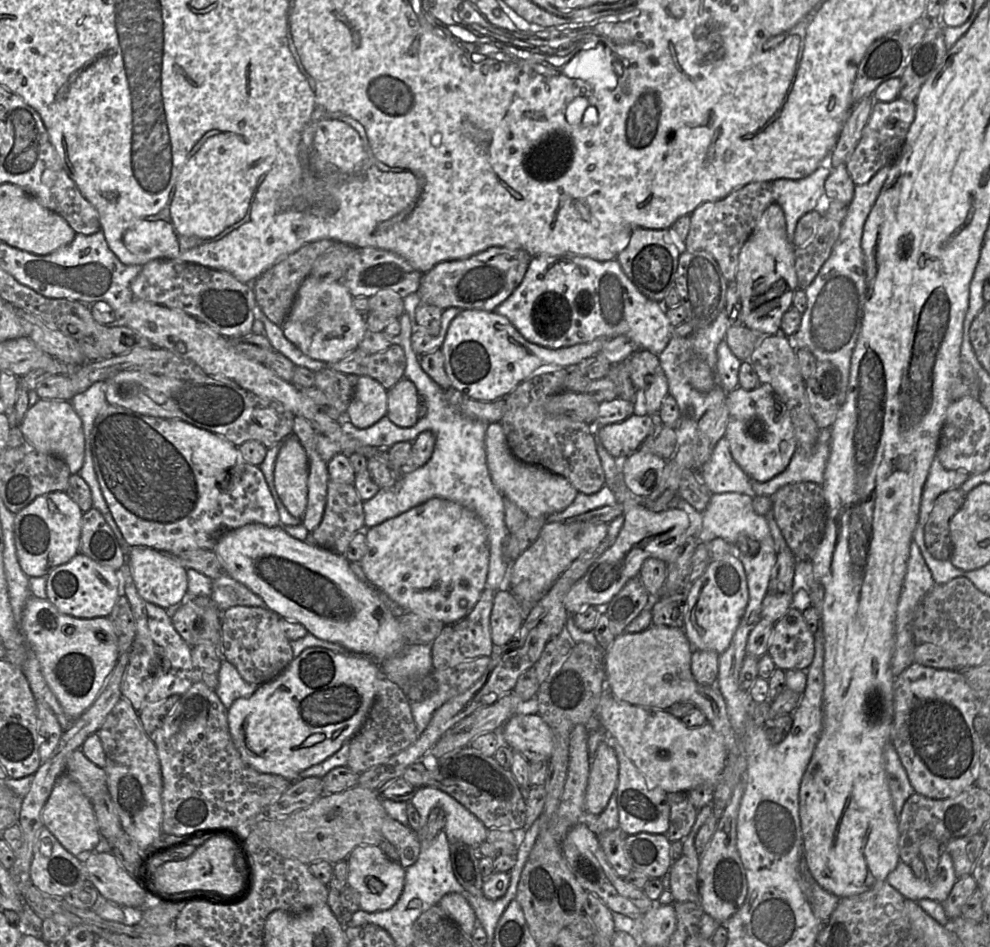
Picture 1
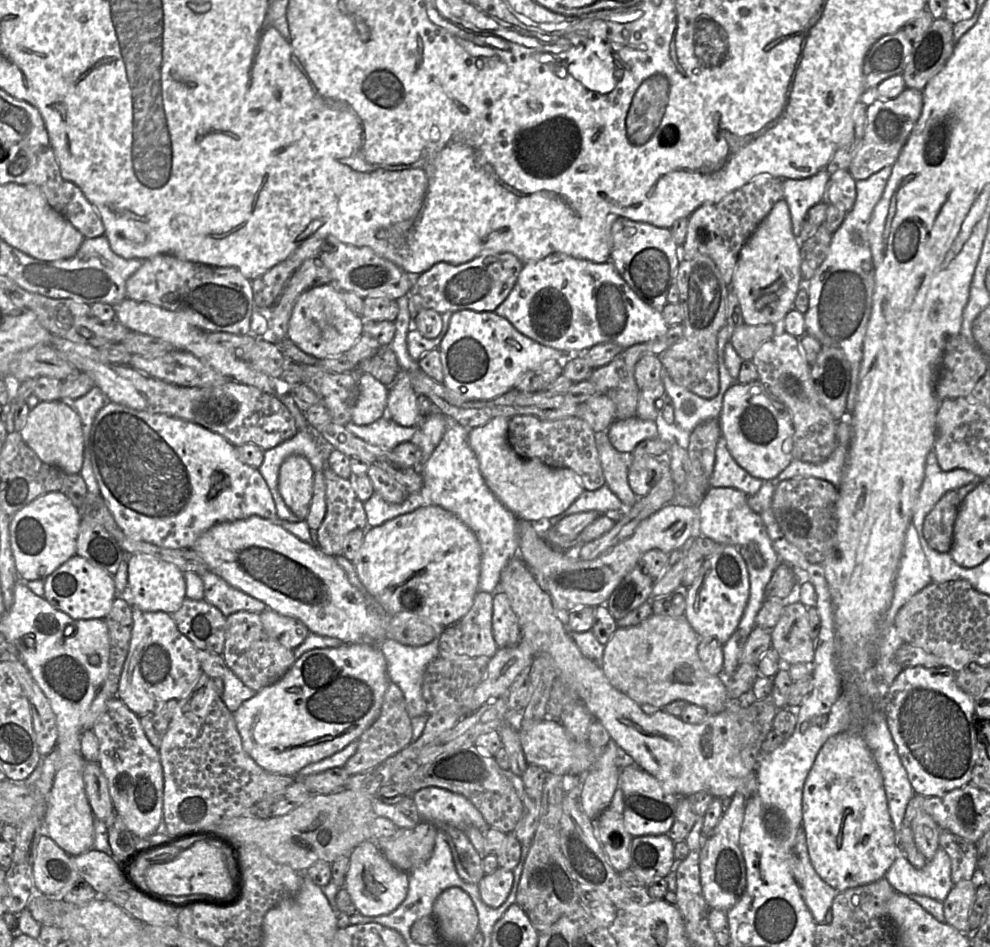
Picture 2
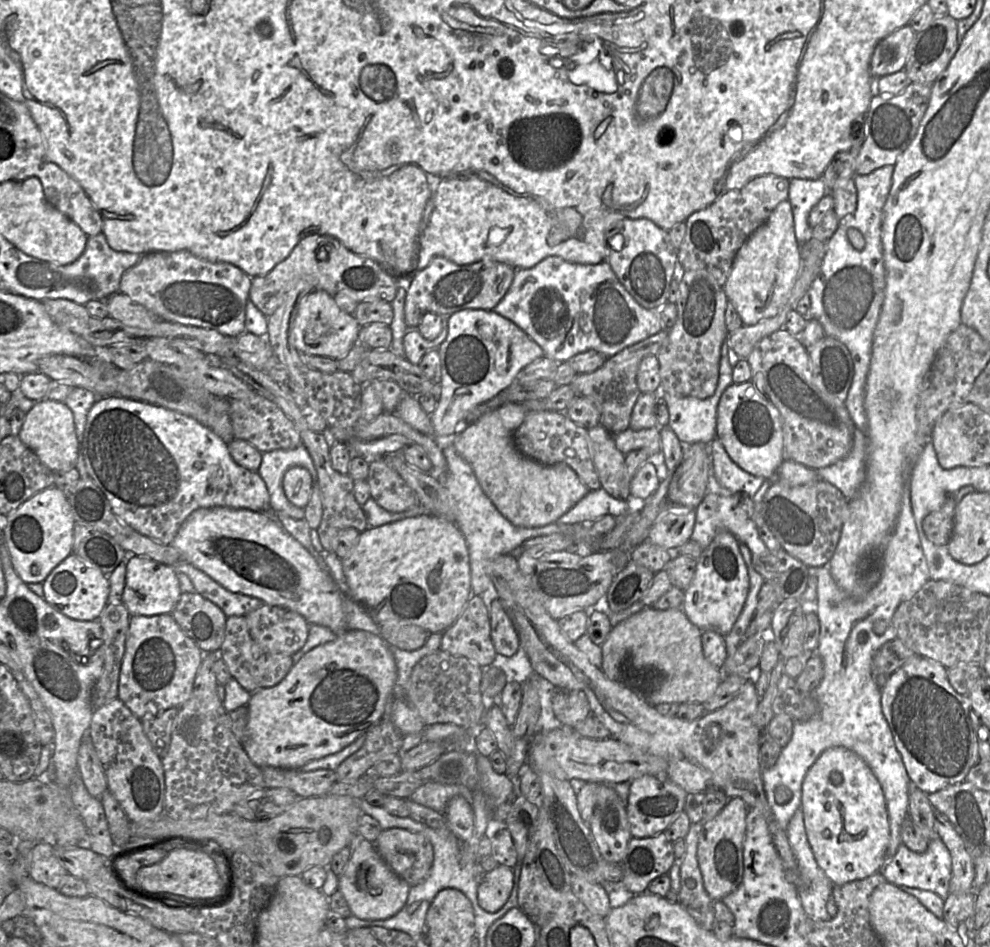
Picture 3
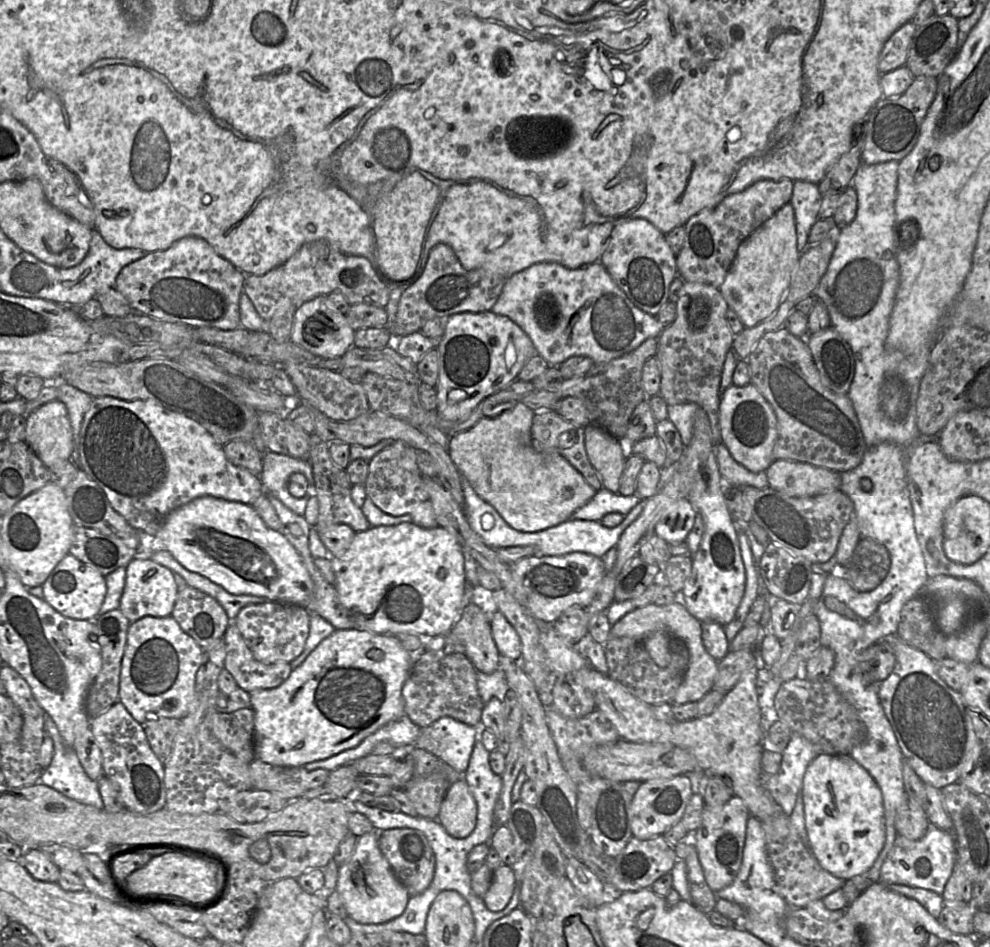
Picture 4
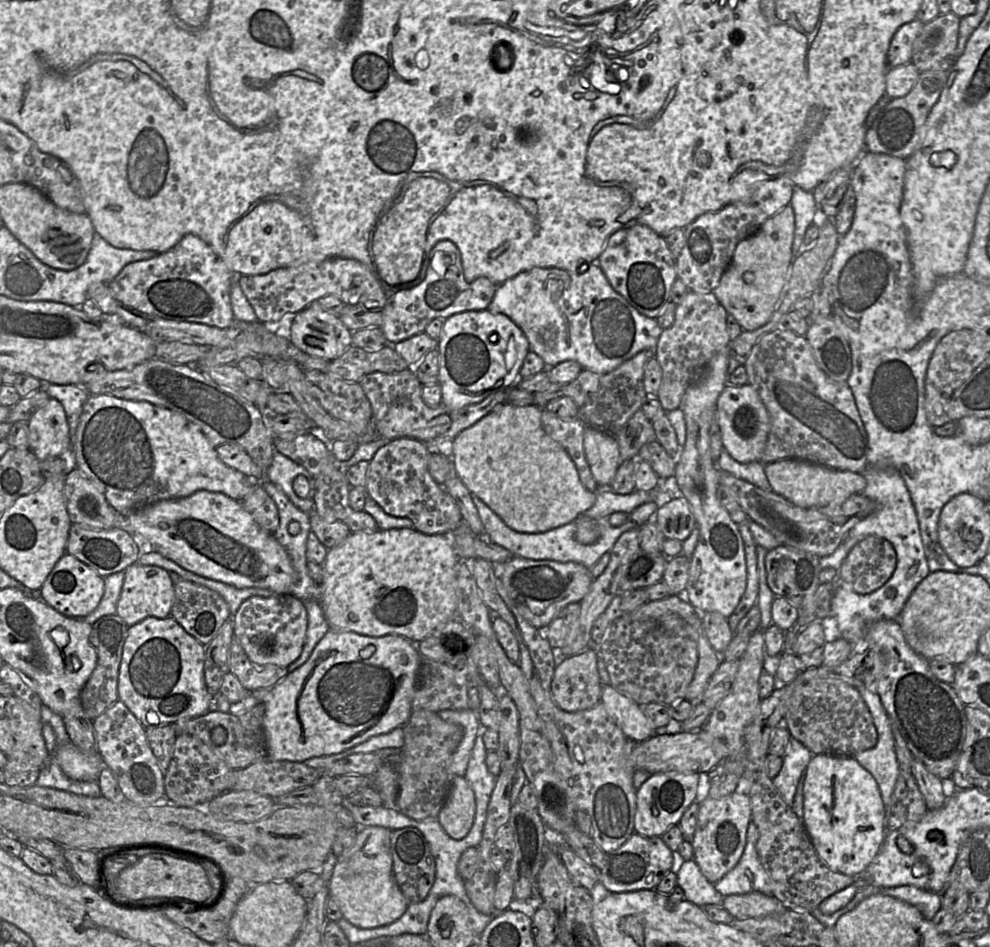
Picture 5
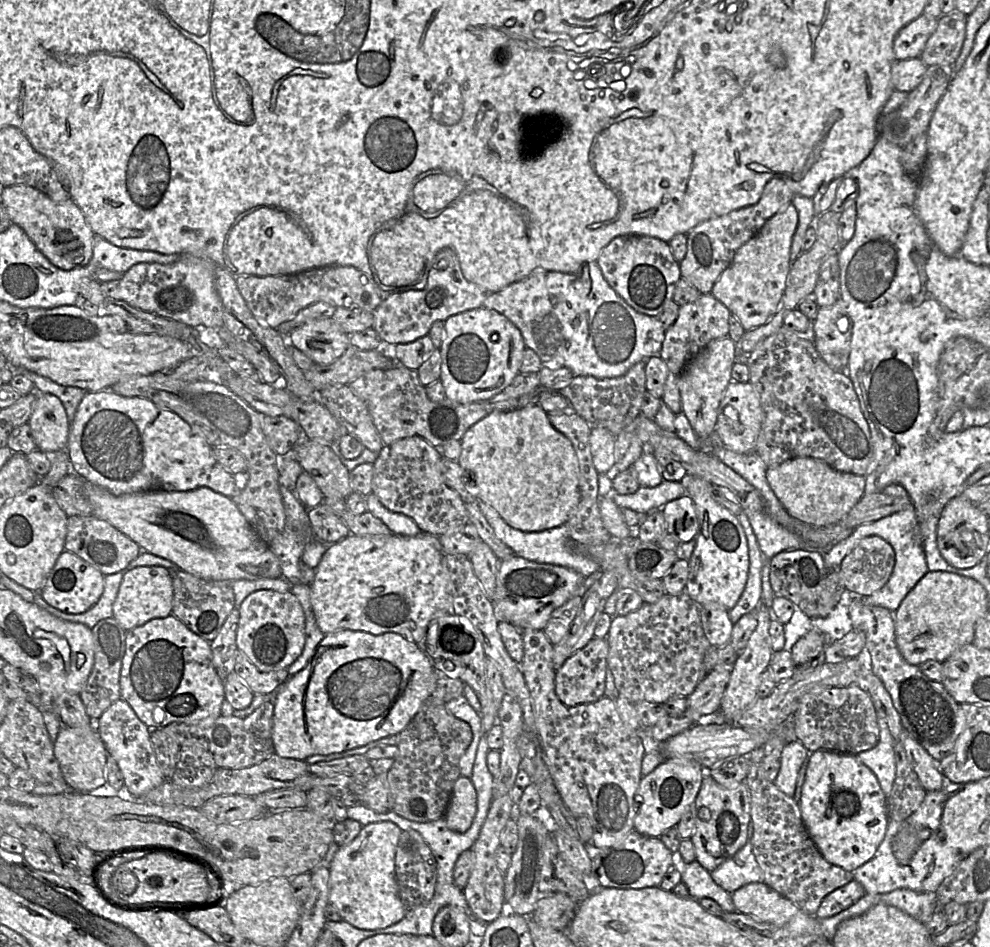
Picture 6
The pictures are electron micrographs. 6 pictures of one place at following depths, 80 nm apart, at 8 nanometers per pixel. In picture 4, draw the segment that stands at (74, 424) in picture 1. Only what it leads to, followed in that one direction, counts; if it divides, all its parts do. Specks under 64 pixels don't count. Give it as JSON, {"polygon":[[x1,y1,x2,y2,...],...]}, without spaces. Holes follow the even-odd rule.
{"polygon":[[56,399,26,416,25,442,47,468,56,461,70,460,73,453,73,431,65,404]]}

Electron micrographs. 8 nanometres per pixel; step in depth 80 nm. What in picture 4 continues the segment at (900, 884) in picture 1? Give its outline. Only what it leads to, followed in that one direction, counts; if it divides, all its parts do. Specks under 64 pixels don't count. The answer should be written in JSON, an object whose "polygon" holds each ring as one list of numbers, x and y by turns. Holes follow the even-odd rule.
{"polygon":[[928,824,925,835,919,840,909,840,897,834,894,844,880,869,880,881,884,884,901,884,919,887,942,895,947,880,953,872,956,862,956,838,953,832,945,831,934,824],[921,860,929,863,929,872,920,875,917,863]]}

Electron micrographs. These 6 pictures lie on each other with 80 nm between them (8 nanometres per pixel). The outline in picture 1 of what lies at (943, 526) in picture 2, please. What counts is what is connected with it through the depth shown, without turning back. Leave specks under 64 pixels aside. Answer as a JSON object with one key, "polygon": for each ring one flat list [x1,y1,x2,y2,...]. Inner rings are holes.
{"polygon":[[955,488,940,494,924,526,924,542,929,553,937,560,949,560,952,541,949,523,961,508,966,494]]}

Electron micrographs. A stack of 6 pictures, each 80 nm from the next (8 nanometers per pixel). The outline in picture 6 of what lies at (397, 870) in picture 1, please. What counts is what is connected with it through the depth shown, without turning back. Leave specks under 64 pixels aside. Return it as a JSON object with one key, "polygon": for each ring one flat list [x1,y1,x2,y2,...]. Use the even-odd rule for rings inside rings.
{"polygon":[[391,821,373,822,362,826,359,834,347,845,339,847,332,861,329,864,329,895,328,903,331,903,339,912,342,920,348,922,352,926,362,930,376,930,389,927,399,922,405,916,405,909,400,898,399,888,395,875,395,853,398,840,402,830]]}

